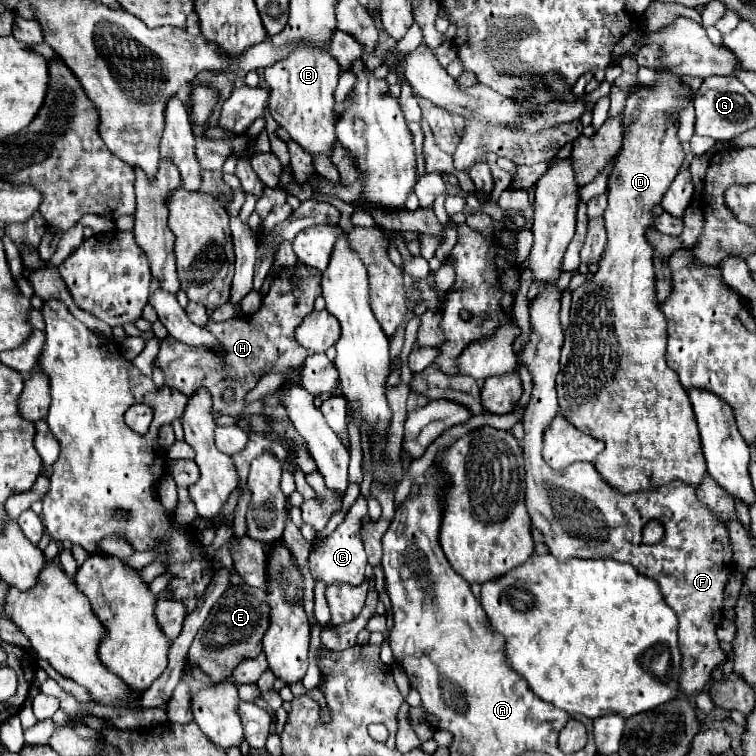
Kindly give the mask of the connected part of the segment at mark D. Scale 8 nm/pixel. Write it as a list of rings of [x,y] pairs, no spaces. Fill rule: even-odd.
[[[660,71],[658,81],[652,83],[652,87],[642,85],[636,95],[626,99],[624,145],[610,175],[608,207],[604,211],[608,245],[600,259],[598,273],[590,275],[584,285],[572,291],[572,321],[564,333],[560,373],[556,379],[560,413],[582,433],[590,433],[590,437],[598,437],[606,443],[604,451],[594,459],[594,467],[602,479],[620,493],[650,491],[674,481],[682,481],[684,485],[700,485],[706,475],[706,461],[702,457],[698,427],[694,421],[694,411],[690,409],[688,393],[664,359],[666,319],[654,297],[654,249],[644,239],[644,231],[654,221],[650,209],[662,201],[684,161],[676,127],[678,113],[686,101],[692,101],[692,91],[682,87],[680,77]]]

